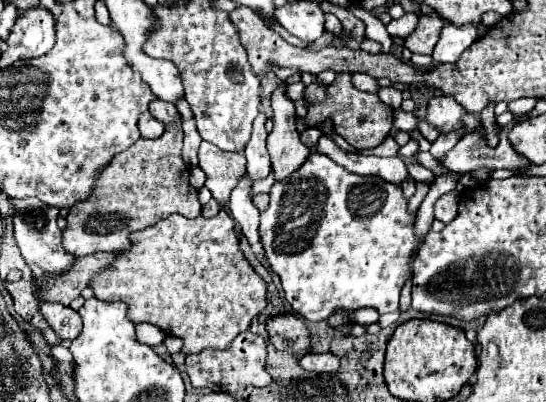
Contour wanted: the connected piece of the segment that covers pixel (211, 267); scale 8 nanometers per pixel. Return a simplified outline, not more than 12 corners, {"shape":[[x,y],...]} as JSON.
{"shape":[[227,209],[169,217],[89,279],[133,323],[225,349],[265,309]]}

